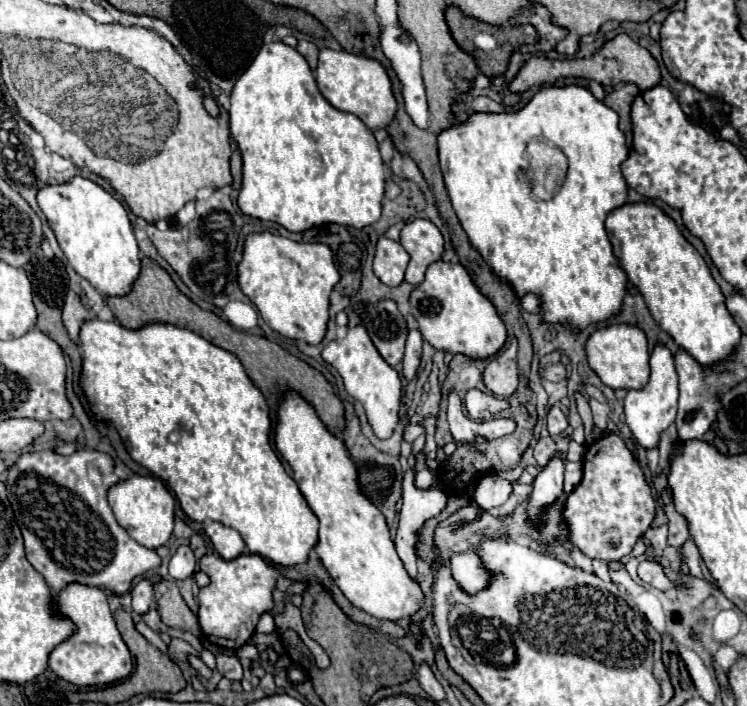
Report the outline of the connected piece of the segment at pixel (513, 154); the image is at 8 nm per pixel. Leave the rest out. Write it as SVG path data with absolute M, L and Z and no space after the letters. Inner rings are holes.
M540 86L532 100L518 112L472 112L466 122L442 130L438 134L438 152L452 206L472 246L482 254L494 274L514 286L518 296L532 292L542 298L544 320L586 328L590 322L606 320L620 310L628 278L608 242L604 220L608 212L626 202L628 186L620 164L628 158L628 148L618 128L618 114L612 108L596 100L584 86ZM532 136L560 144L568 156L568 176L556 200L532 200L528 196L528 184L520 180L520 170L512 168Z

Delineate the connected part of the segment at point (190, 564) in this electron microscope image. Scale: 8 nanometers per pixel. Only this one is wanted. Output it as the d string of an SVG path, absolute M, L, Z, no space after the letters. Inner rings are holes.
M178 546L178 550L172 554L172 560L170 560L170 576L182 580L192 576L194 570L196 570L196 558L190 546Z

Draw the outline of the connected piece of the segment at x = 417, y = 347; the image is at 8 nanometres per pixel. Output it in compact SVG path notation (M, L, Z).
M410 328L408 338L406 338L406 354L404 354L404 376L408 380L412 380L416 376L416 368L420 364L420 356L422 356L422 336L418 328Z

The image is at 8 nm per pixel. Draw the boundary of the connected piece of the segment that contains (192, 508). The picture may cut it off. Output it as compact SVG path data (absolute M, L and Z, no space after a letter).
M98 318L86 320L82 324L82 328L80 328L80 350L82 350L80 390L84 392L84 396L88 400L92 416L98 422L112 424L118 430L126 448L132 450L132 460L136 460L138 464L142 464L154 476L158 476L162 482L168 484L168 488L176 494L176 498L178 498L178 502L180 502L180 506L182 506L182 510L186 512L188 518L192 518L196 522L216 520L216 522L222 522L222 524L238 530L252 554L258 554L264 560L270 560L274 564L294 566L294 564L306 562L308 552L316 544L318 518L314 516L314 512L310 510L302 492L298 490L298 484L286 474L280 458L272 450L272 446L270 446L270 410L268 410L268 404L266 404L262 392L246 376L246 372L244 372L240 360L236 360L236 356L232 356L230 352L226 352L222 348L216 348L212 342L204 340L202 336L198 336L192 330L178 328L178 326L168 324L168 322L148 322L148 324L132 330L132 328L126 328L118 322L102 322Z

